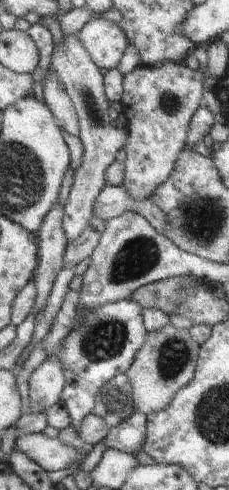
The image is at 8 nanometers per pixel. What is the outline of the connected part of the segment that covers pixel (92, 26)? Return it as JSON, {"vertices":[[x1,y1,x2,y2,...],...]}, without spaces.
{"vertices":[[95,16,78,35,92,60,100,67,118,69,131,45,120,24]]}

